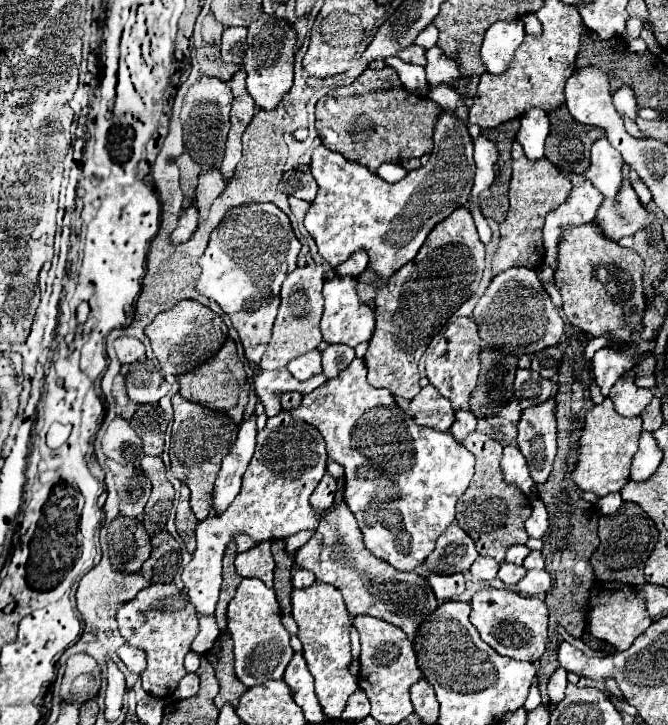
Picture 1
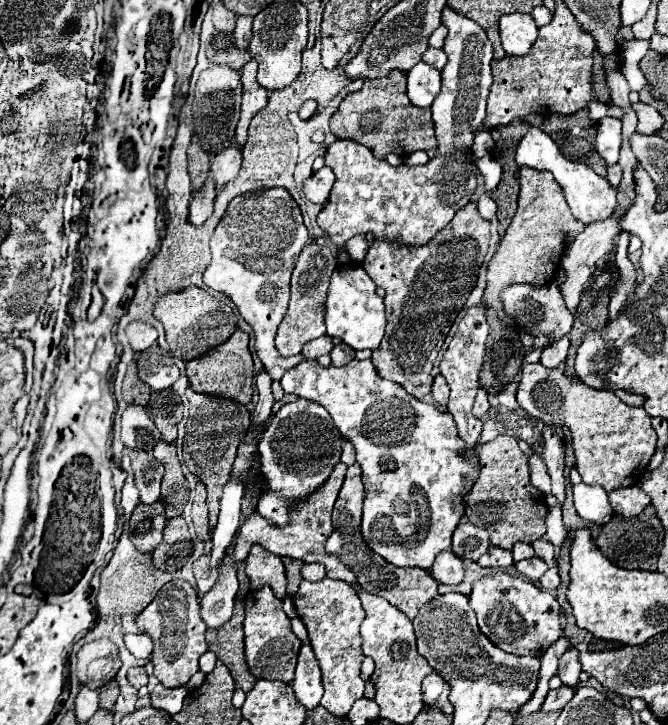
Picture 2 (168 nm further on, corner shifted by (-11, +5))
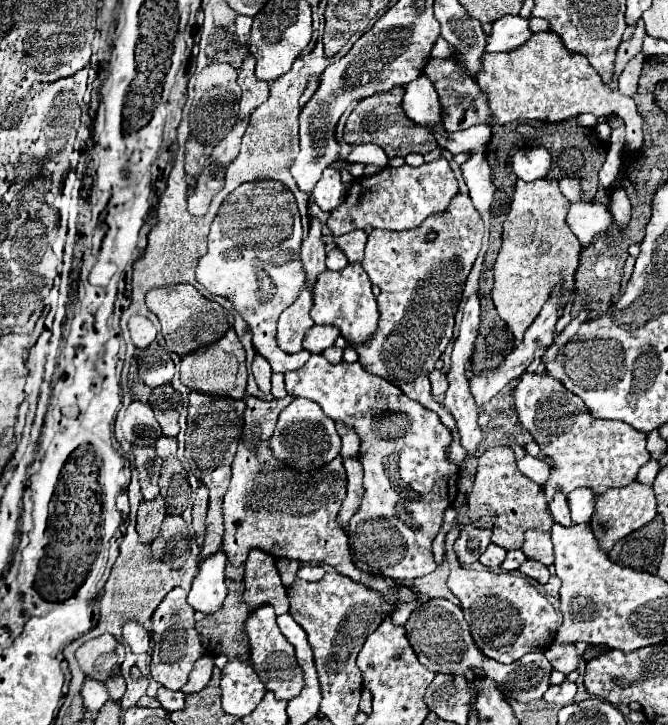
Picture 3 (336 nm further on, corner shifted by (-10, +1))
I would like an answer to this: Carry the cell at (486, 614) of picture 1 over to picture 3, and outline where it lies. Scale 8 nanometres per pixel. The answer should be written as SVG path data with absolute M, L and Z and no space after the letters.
M465 567L451 569L449 591L461 601L471 637L481 653L499 663L513 663L531 651L545 651L559 629L559 615L525 577L501 571L473 571Z

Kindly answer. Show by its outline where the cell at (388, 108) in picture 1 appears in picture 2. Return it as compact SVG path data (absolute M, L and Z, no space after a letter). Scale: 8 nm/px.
M394 69L388 77L378 77L366 81L364 87L356 93L346 95L338 111L330 119L330 129L338 139L352 139L372 149L380 159L386 159L388 153L410 155L418 149L436 149L438 141L434 135L434 121L430 109L414 107L406 95L406 73Z

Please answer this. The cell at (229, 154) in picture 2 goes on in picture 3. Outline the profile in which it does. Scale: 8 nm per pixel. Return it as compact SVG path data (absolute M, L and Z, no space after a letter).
M239 119L235 123L235 127L213 147L211 157L217 161L217 165L227 167L237 157L239 145L241 145L241 137L245 133L245 127L247 127L247 119Z

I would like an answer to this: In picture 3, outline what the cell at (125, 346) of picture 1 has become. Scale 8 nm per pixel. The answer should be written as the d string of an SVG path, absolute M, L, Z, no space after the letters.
M135 315L129 319L129 331L131 331L131 339L133 339L135 347L139 347L139 349L153 343L155 335L157 335L155 325L143 315Z

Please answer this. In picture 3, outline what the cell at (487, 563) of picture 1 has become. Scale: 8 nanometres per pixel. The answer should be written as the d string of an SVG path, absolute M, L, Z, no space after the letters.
M489 545L487 547L487 551L481 555L481 563L485 565L485 567L491 567L491 569L499 569L501 567L501 563L503 563L503 559L505 559L505 549L503 547L499 547L499 545Z

